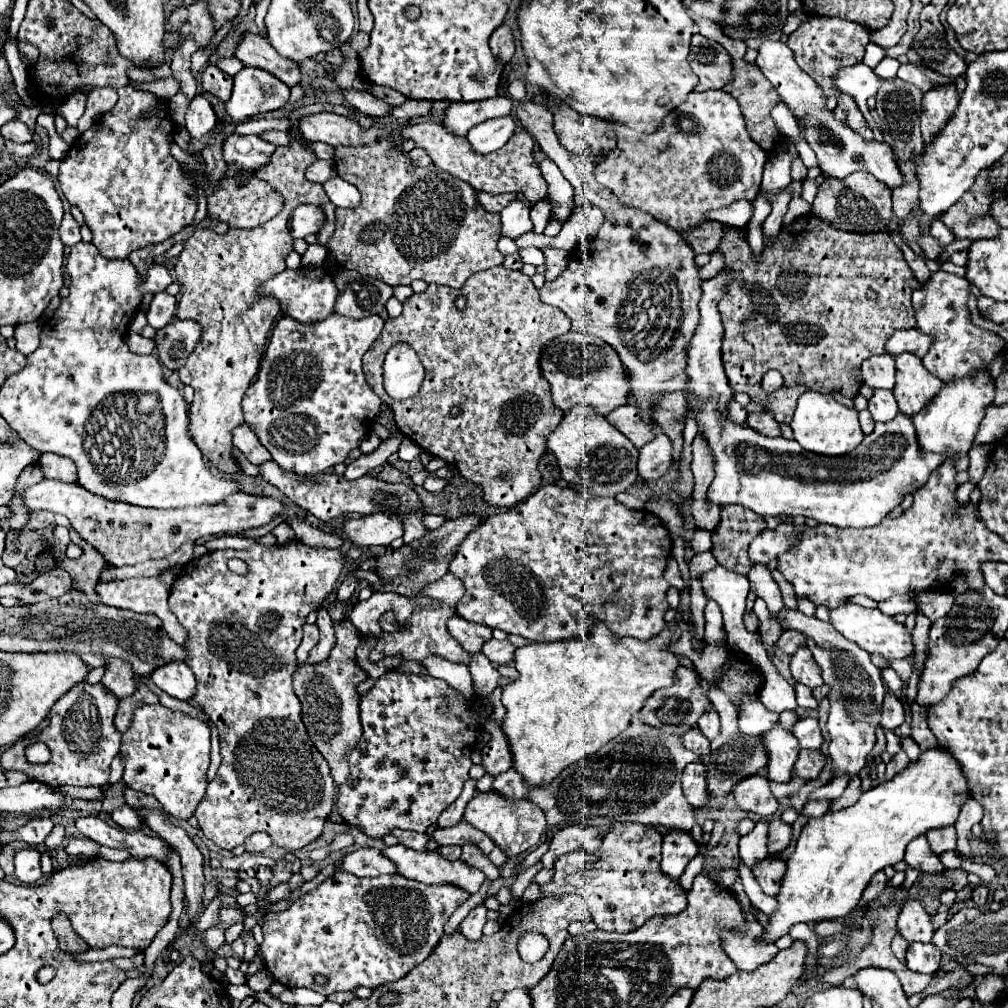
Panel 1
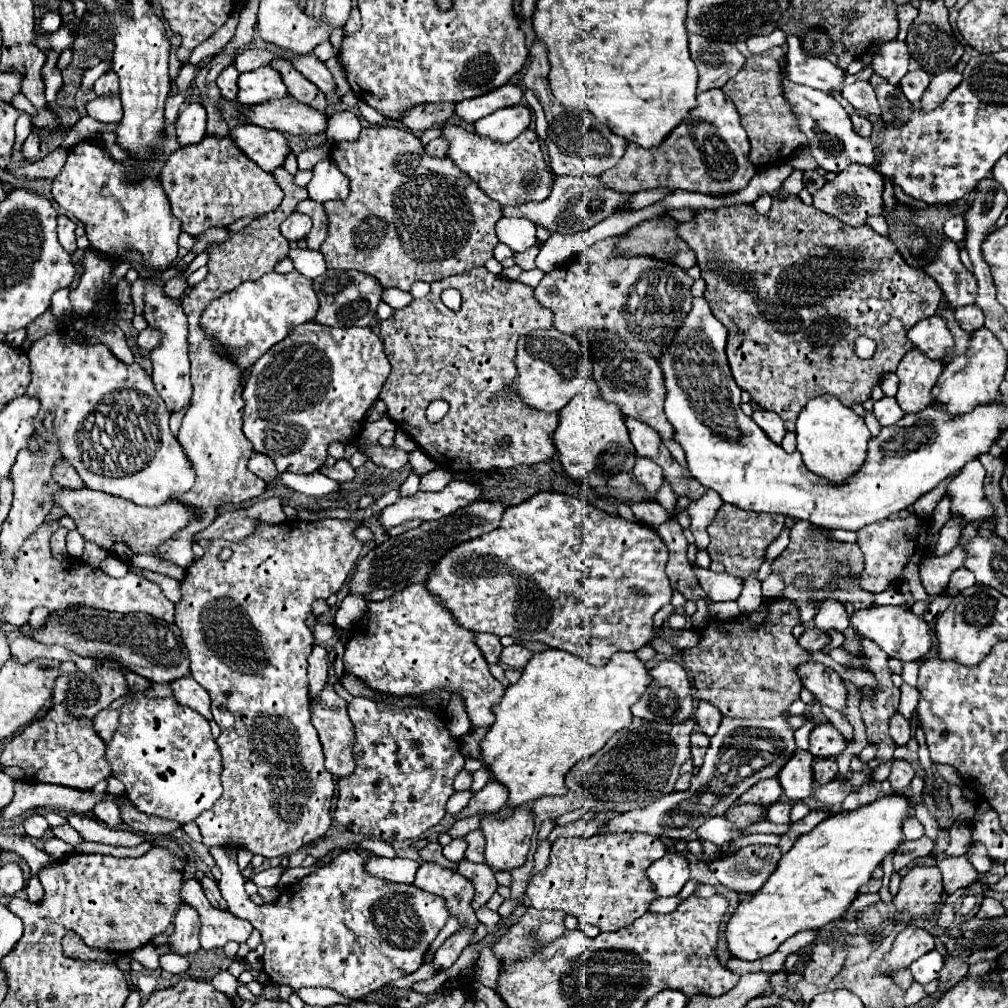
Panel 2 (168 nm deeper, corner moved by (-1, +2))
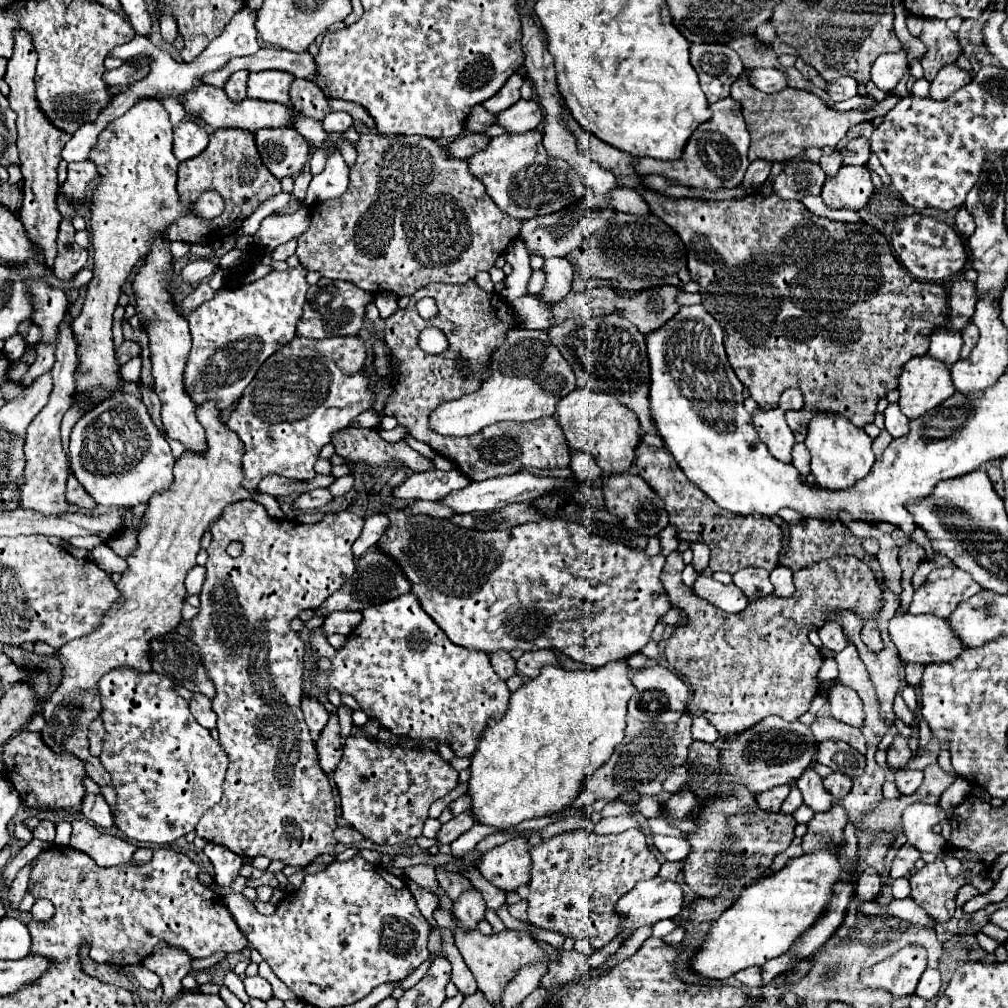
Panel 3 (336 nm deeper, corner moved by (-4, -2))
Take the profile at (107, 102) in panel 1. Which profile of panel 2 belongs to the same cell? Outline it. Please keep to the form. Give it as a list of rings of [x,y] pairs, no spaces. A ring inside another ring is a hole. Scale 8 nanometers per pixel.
[[[110,69],[108,73],[104,73],[96,83],[94,83],[94,93],[96,95],[118,95],[120,87],[118,87],[118,75]]]

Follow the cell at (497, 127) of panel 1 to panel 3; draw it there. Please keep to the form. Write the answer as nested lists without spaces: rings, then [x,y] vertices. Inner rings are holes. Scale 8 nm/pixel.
[[[519,99],[513,107],[501,111],[497,115],[497,125],[503,127],[507,133],[527,133],[535,129],[543,119],[543,111],[535,101]]]

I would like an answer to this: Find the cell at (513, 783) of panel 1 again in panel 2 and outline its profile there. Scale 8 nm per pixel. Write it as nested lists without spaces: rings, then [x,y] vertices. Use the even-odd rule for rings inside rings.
[[[490,781],[482,791],[478,791],[470,803],[458,813],[454,815],[454,819],[464,819],[464,817],[472,817],[472,815],[480,815],[480,813],[494,813],[506,807],[508,801],[508,791],[504,785],[500,785],[498,781]]]

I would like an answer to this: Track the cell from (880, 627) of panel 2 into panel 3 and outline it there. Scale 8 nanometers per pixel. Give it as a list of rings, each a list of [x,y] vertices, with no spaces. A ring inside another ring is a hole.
[[[897,613],[889,621],[889,639],[897,647],[897,653],[903,663],[941,663],[953,661],[965,647],[961,647],[959,639],[949,631],[945,619],[937,619],[935,615],[911,615],[911,613]]]

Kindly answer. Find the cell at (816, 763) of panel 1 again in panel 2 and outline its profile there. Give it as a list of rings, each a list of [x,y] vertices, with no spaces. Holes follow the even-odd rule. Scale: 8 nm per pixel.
[[[816,759],[814,761],[814,781],[818,785],[830,783],[838,777],[838,765],[834,759]]]

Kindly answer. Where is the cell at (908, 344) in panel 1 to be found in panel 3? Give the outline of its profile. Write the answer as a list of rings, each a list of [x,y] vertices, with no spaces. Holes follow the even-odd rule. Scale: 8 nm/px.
[[[937,325],[931,335],[929,335],[929,351],[927,355],[943,361],[943,363],[949,363],[953,365],[957,359],[959,359],[959,353],[961,353],[961,347],[963,347],[963,339],[957,331],[953,329],[947,329],[943,325]]]

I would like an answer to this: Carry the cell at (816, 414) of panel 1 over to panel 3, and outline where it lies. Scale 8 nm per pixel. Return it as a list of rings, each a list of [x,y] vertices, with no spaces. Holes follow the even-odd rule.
[[[821,411],[813,415],[805,439],[805,445],[811,453],[811,475],[825,489],[847,489],[855,485],[859,479],[869,475],[871,465],[875,463],[871,443],[873,439],[863,429],[855,427],[847,417],[839,413]]]

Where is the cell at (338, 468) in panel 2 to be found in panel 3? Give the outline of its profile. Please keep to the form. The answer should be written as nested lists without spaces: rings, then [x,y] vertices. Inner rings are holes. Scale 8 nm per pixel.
[[[269,473],[259,481],[259,491],[273,497],[293,497],[317,487],[329,487],[333,481],[335,481],[333,475],[315,475],[315,479],[309,481],[295,481],[295,479]]]

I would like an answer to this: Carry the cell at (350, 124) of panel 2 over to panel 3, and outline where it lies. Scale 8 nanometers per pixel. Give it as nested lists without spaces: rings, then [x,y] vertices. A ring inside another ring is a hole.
[[[339,141],[339,147],[341,147],[341,155],[345,159],[345,163],[351,167],[355,163],[355,157],[357,157],[357,149],[353,143],[349,141]]]

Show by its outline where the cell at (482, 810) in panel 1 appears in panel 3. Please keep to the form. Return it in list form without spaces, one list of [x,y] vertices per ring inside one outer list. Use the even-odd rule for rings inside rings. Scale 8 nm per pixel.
[[[513,837],[507,843],[491,849],[479,861],[479,871],[495,887],[503,891],[515,891],[519,885],[529,883],[531,855],[523,837]]]

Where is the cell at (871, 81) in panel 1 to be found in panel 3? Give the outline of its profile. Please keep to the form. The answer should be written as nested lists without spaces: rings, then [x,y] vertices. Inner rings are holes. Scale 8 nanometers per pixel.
[[[753,69],[753,75],[751,75],[751,83],[765,91],[765,93],[777,93],[781,91],[783,87],[787,87],[787,77],[783,71],[779,69]]]

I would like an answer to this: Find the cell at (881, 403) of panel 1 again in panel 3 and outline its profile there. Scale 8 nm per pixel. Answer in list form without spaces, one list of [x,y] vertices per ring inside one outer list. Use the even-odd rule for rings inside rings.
[[[889,403],[889,407],[885,409],[885,429],[893,435],[893,437],[901,437],[905,435],[909,429],[907,429],[907,423],[909,419],[901,413],[899,405],[897,403]]]

